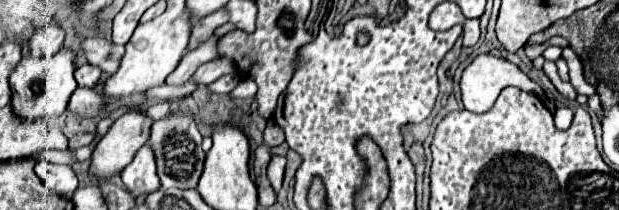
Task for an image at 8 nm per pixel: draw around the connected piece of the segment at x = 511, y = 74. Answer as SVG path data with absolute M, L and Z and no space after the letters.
M478 54L468 66L466 70L462 72L462 80L460 80L460 88L462 88L462 102L464 102L464 108L470 110L470 112L476 112L476 114L482 114L482 112L488 112L492 108L492 104L496 102L498 94L506 88L506 86L516 86L516 88L522 88L524 92L530 92L530 94L536 94L536 96L544 96L542 88L532 82L518 66L514 66L512 62L504 60L504 58L496 58L492 54Z

